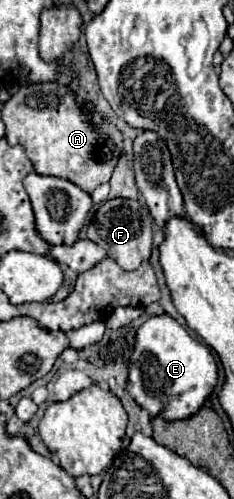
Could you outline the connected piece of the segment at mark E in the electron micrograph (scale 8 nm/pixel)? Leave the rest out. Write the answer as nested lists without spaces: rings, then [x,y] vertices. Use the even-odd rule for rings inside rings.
[[[166,313],[154,315],[138,329],[126,389],[150,417],[178,421],[196,415],[212,395],[216,383],[218,365],[214,355],[206,345],[192,339],[176,319]]]

